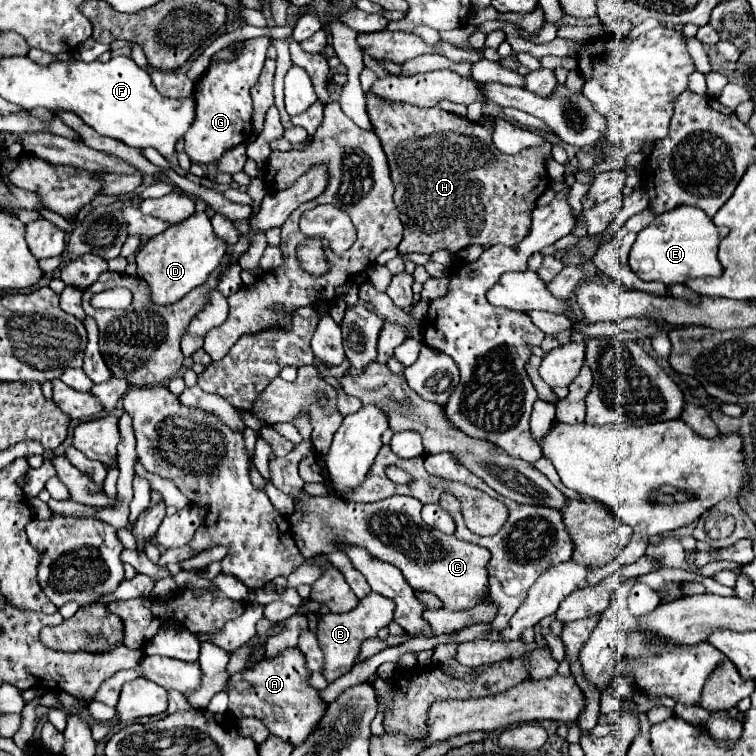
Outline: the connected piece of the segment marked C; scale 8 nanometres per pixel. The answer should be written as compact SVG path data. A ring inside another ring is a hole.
M300 490L296 498L296 512L290 516L292 536L304 558L330 554L342 544L366 548L372 558L390 562L402 570L406 582L420 592L430 592L440 598L446 610L470 610L488 594L486 562L490 554L486 548L446 536L420 518L422 502L412 496L392 496L372 504L344 502L336 496L316 498Z

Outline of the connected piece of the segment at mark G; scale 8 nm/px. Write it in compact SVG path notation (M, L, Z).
M250 38L242 44L242 52L232 62L218 62L214 64L204 78L194 86L196 98L196 120L192 122L190 130L184 136L184 148L192 162L214 164L218 158L238 146L244 144L252 136L252 96L250 90L254 88L262 62L266 58L266 48L270 46L270 38Z

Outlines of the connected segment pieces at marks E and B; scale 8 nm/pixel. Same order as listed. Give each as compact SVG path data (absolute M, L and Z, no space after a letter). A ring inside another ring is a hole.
M680 206L676 210L670 210L666 214L656 216L636 238L630 250L630 268L646 282L664 282L666 286L672 284L686 284L692 278L702 278L702 276L720 276L722 266L718 262L717 253L721 240L728 234L728 228L716 226L710 216L706 216L700 208L694 206Z
M370 592L364 600L360 600L360 604L354 610L350 610L346 614L330 612L330 614L322 616L322 620L318 622L318 642L326 656L324 676L328 682L334 682L336 678L340 678L352 670L352 666L356 664L356 658L360 654L362 642L368 638L374 638L380 628L388 626L394 620L394 610L396 610L396 604L392 602L392 598L384 598L382 594Z

